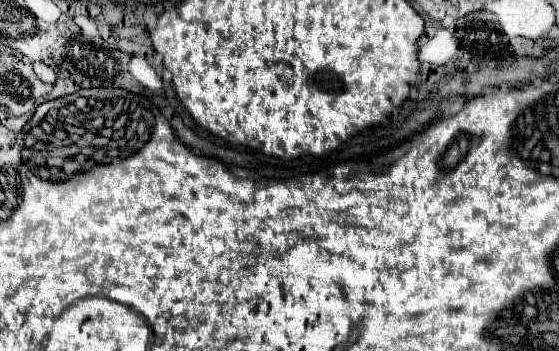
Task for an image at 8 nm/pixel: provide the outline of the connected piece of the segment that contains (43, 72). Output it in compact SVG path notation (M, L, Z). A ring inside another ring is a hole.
M34 63L32 67L34 67L36 77L38 77L42 83L54 83L56 73L54 73L52 67L48 67L48 65L44 65L44 63Z

